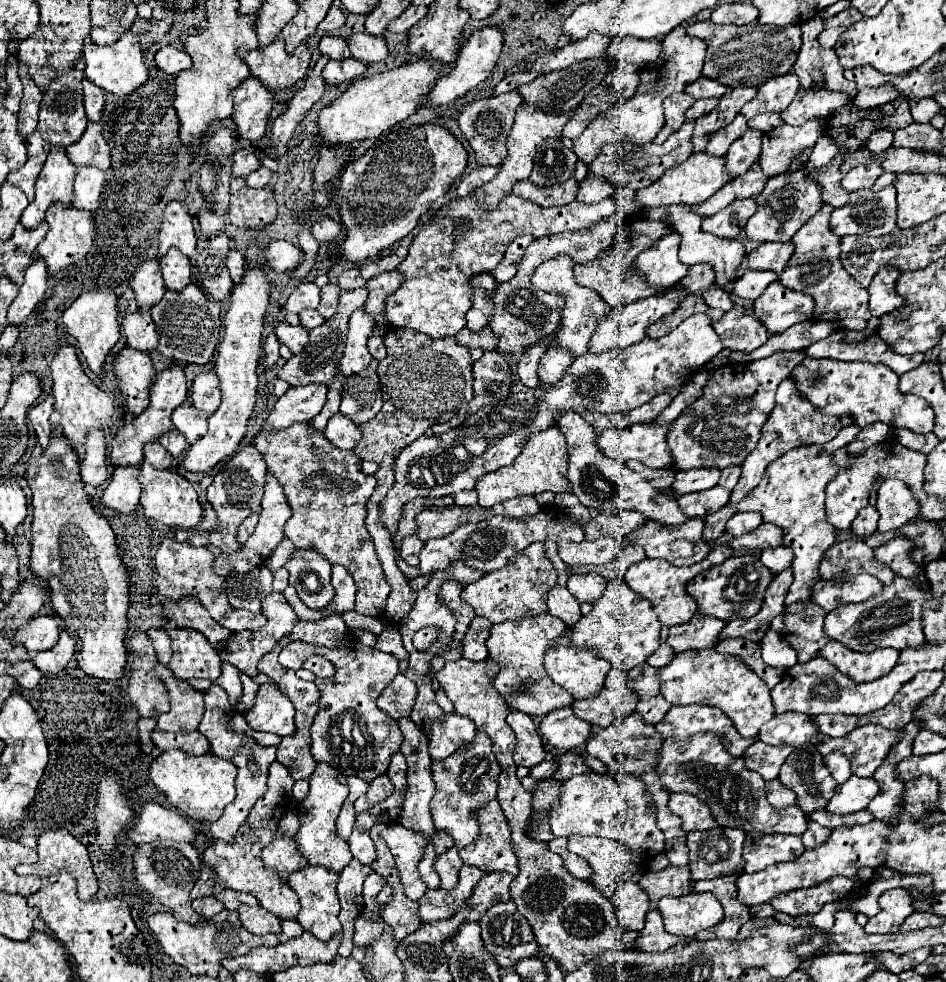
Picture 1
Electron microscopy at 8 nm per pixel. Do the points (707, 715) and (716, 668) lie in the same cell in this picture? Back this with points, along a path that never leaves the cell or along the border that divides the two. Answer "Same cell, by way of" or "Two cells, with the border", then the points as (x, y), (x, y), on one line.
Two cells, with the border (672, 705), (704, 704), (716, 706), (733, 721), (733, 724), (737, 727), (737, 732), (740, 732), (741, 736), (753, 737), (758, 735)

